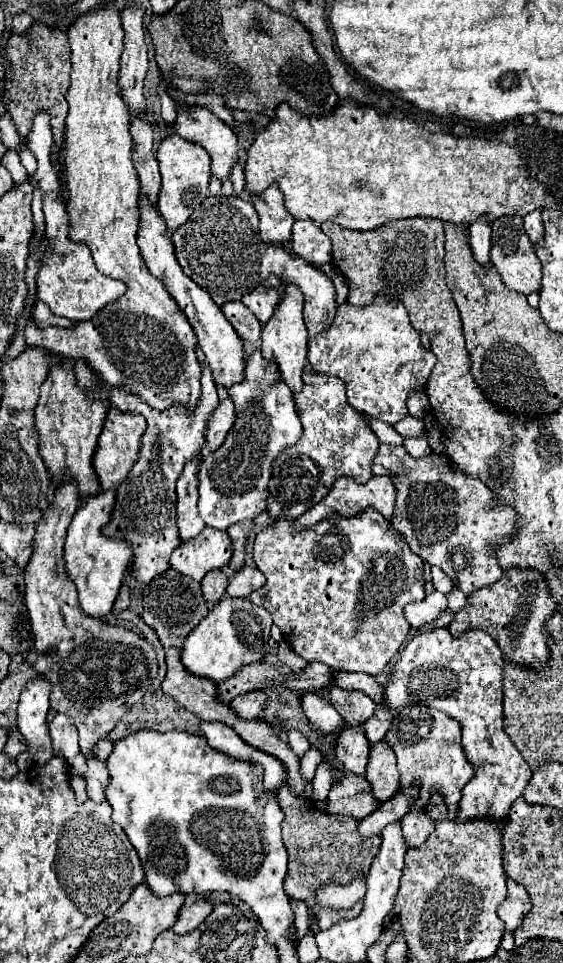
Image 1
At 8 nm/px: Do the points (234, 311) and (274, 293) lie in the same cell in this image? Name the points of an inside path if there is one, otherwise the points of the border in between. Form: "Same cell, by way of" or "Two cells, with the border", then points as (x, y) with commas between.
Two cells, with the border (241, 301), (263, 325)

